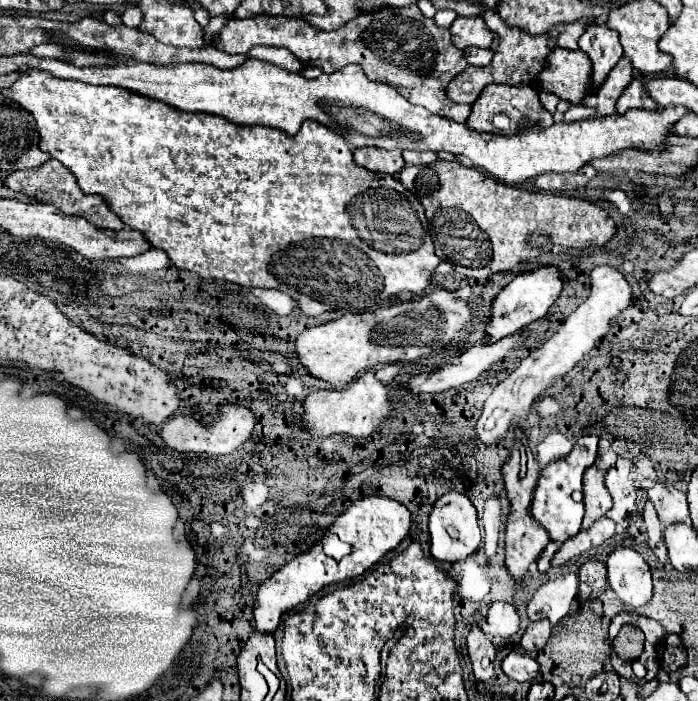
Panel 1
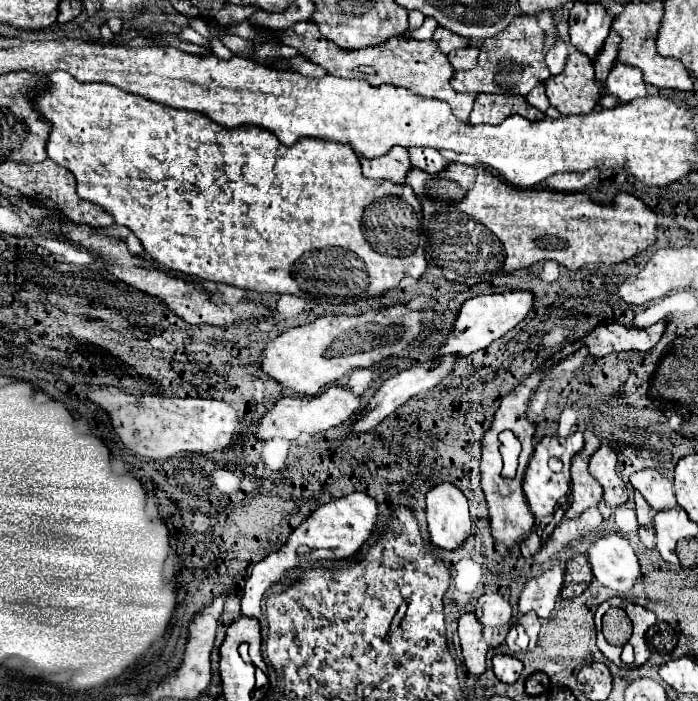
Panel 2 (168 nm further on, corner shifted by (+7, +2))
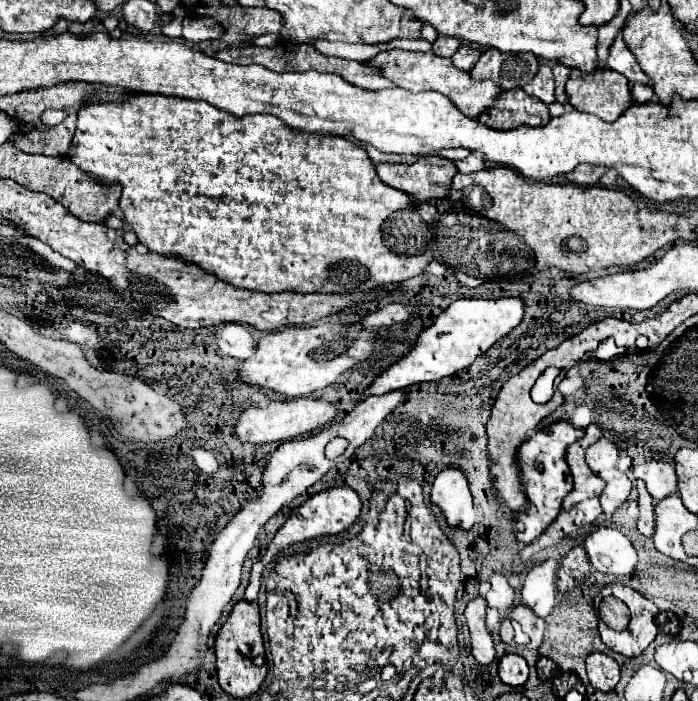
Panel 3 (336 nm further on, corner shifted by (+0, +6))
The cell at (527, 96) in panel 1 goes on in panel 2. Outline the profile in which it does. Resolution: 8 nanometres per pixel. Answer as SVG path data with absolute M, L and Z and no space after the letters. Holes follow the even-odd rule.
M478 94L474 108L470 112L470 124L500 124L504 118L520 114L528 120L540 120L544 114L530 106L524 96L508 94L508 96L498 96L498 94Z

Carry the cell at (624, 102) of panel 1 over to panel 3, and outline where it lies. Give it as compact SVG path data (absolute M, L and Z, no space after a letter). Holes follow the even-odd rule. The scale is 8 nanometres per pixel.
M621 34L615 38L615 42L613 42L613 46L611 46L611 54L609 54L607 66L609 66L611 70L617 70L619 74L623 74L629 82L649 84L647 74L641 70L641 66L637 64L635 56L633 56L631 50L625 46Z

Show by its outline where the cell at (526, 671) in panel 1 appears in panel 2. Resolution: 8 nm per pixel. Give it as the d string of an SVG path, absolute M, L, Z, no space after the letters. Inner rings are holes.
M494 656L492 658L492 664L494 664L494 674L500 682L506 682L506 684L514 684L522 672L522 662L514 656Z

